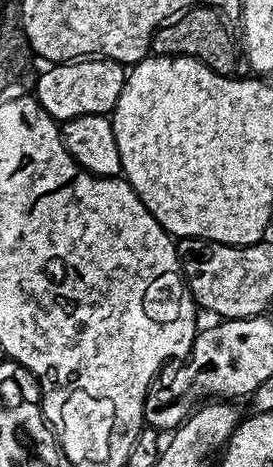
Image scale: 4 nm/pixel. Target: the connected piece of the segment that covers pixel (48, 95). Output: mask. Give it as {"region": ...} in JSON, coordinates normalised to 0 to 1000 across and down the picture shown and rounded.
{"region":[[[385,122],[198,135],[143,161],[132,206],[154,233],[216,263],[293,246],[403,246],[440,212],[440,195],[454,195],[465,154],[465,141],[432,131],[396,131]]]}

